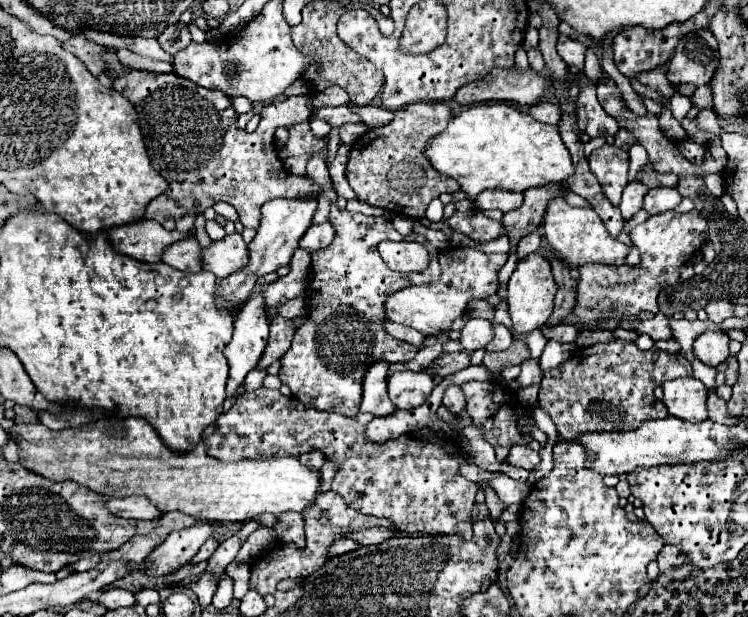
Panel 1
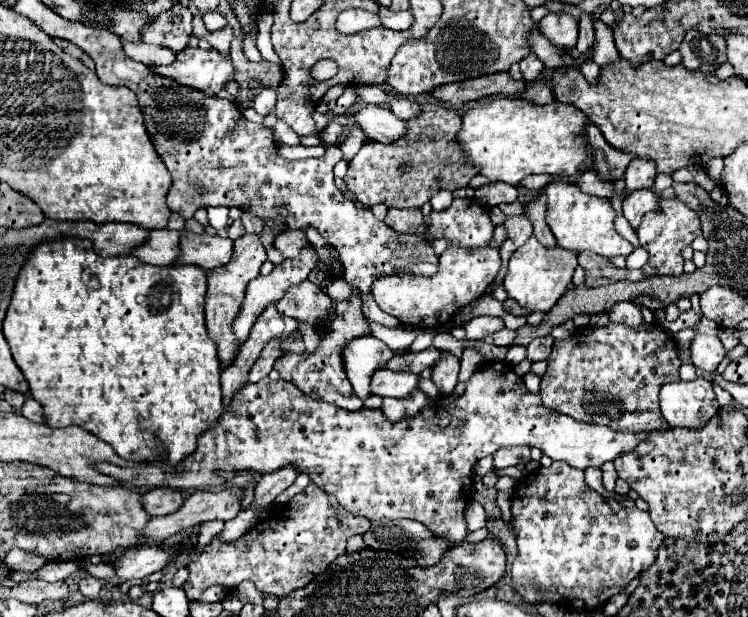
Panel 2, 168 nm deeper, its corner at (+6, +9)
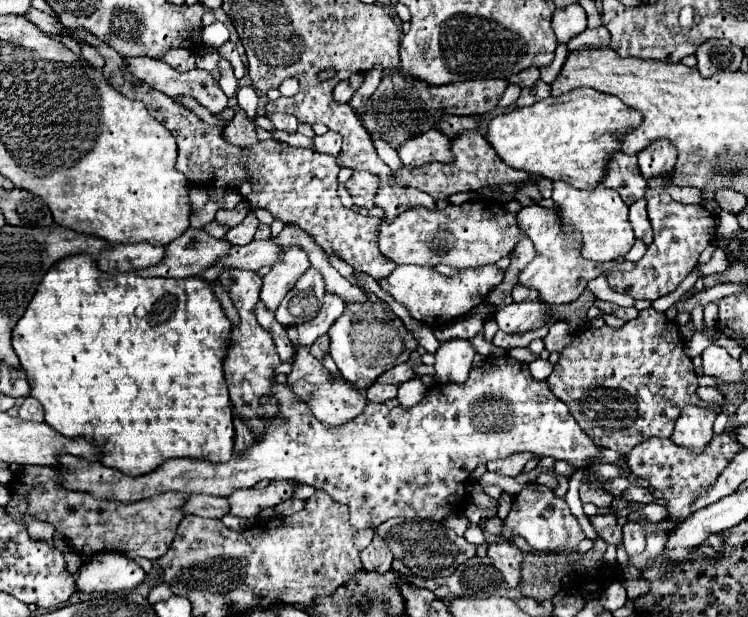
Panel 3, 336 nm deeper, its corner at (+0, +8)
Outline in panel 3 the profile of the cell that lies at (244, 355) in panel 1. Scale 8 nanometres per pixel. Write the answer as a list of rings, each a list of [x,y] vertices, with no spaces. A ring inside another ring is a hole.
[[[285,248],[285,260],[274,264],[270,272],[263,277],[260,300],[267,310],[277,310],[285,294],[293,288],[293,284],[303,276],[309,268],[309,258],[301,248]]]

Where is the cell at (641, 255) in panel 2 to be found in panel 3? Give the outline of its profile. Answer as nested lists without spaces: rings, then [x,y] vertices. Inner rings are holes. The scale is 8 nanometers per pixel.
[[[543,206],[521,208],[517,212],[517,224],[531,238],[531,242],[535,244],[535,252],[537,252],[535,258],[521,270],[519,284],[527,286],[527,288],[535,288],[539,292],[541,302],[547,302],[547,304],[573,302],[585,290],[589,280],[601,276],[603,272],[611,272],[611,270],[630,271],[636,266],[636,263],[630,261],[597,264],[597,262],[585,260],[579,254],[577,236],[569,236],[569,238],[565,236],[561,222],[559,222],[559,216],[551,208],[543,208]]]

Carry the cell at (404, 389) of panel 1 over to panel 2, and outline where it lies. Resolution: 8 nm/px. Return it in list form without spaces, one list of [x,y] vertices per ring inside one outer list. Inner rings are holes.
[[[379,369],[371,379],[371,393],[379,397],[407,397],[417,387],[417,375]]]

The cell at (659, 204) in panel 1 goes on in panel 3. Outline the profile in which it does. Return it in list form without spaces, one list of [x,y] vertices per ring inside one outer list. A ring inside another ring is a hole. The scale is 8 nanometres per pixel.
[[[645,198],[637,200],[635,204],[629,206],[629,222],[633,226],[633,232],[637,238],[641,238],[645,244],[653,242],[653,230],[647,218],[647,202]]]

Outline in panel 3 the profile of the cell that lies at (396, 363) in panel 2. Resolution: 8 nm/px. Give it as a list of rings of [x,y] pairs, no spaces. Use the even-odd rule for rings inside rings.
[[[401,362],[397,366],[393,366],[391,370],[387,370],[385,374],[381,374],[381,378],[377,378],[377,382],[383,382],[383,384],[401,384],[401,382],[407,382],[411,378],[415,378],[415,370],[407,364],[407,362]]]

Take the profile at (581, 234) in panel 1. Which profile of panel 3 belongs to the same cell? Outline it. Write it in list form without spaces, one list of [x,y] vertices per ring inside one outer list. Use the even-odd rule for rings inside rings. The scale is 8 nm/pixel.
[[[553,182],[553,202],[555,208],[559,208],[561,224],[565,234],[579,234],[581,236],[581,256],[589,258],[593,262],[611,262],[619,256],[625,256],[631,246],[635,244],[633,228],[627,220],[627,204],[621,200],[621,196],[603,184],[597,184],[597,188],[573,188],[567,182]]]

